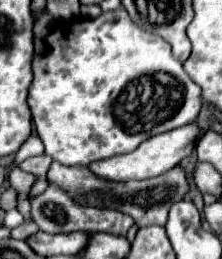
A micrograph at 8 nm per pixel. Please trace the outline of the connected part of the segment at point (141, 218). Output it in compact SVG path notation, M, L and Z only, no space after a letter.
M52 162L48 170L48 182L54 182L56 186L62 186L78 206L94 206L94 208L112 208L118 212L126 212L134 218L136 226L152 226L152 224L166 224L168 210L174 202L182 200L190 188L188 174L182 166L174 166L166 174L160 174L156 178L148 180L130 180L130 182L110 182L96 178L86 166L62 166L60 162Z

